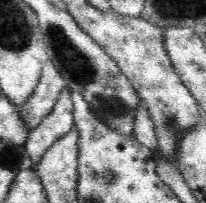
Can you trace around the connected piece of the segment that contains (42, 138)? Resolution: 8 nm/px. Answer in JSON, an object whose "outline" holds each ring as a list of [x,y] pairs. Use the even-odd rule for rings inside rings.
{"outline":[[[69,86],[64,87],[52,112],[30,130],[24,145],[30,155],[32,169],[44,156],[46,149],[75,126],[73,94],[71,92]]]}

